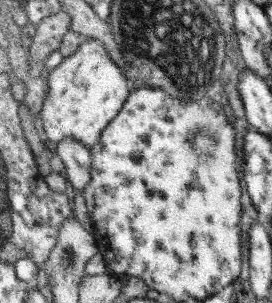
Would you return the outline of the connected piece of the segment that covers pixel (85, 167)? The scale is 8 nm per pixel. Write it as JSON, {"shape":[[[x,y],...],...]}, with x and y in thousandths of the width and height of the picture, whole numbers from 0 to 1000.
{"shape":[[[268,452],[232,459],[202,482],[235,545],[243,597],[287,634],[309,634],[338,591],[342,515],[327,485]]]}

